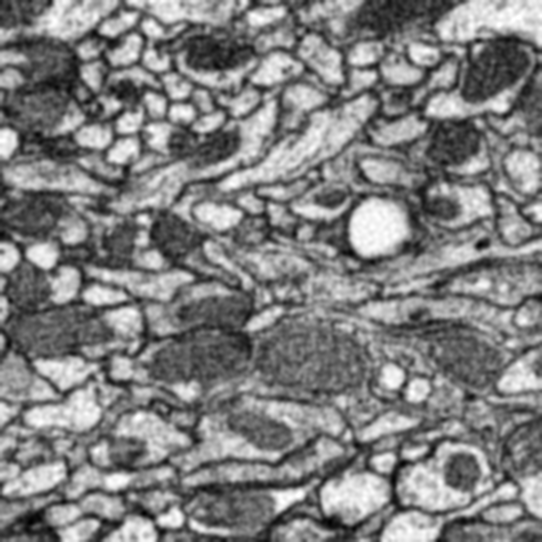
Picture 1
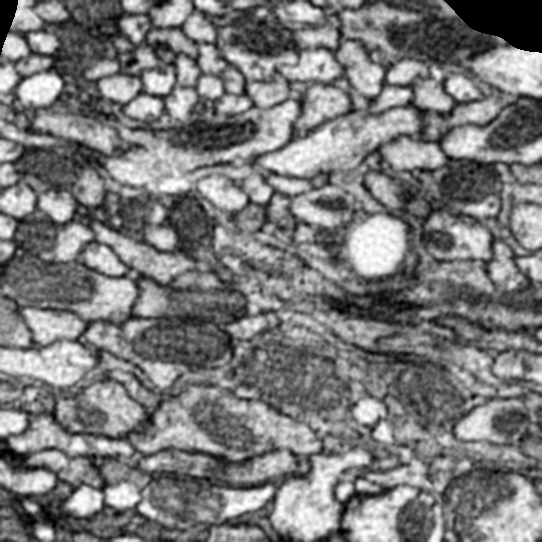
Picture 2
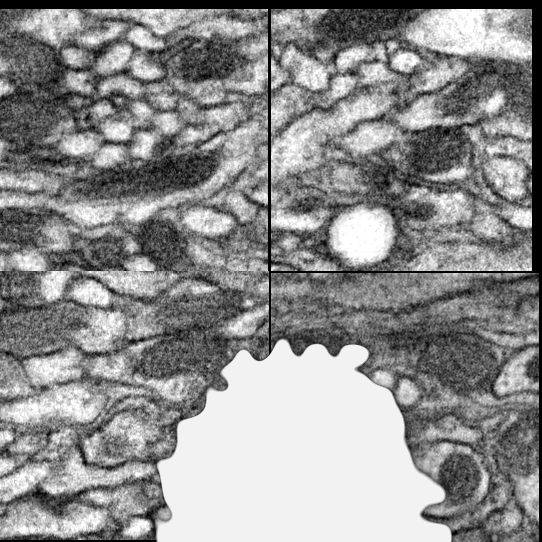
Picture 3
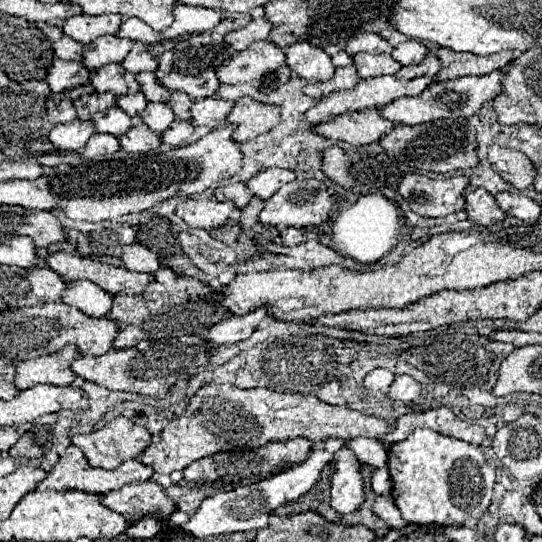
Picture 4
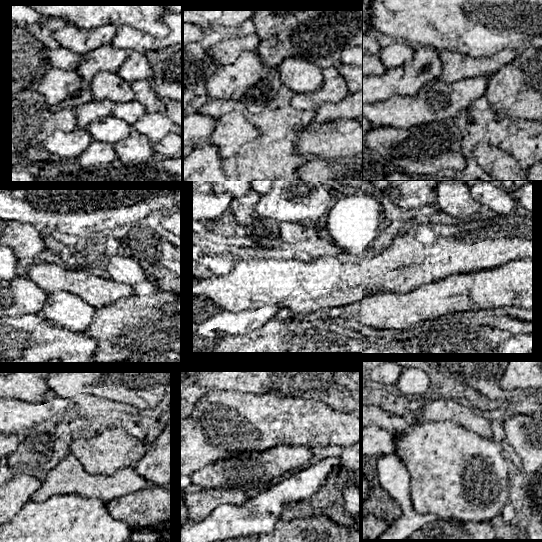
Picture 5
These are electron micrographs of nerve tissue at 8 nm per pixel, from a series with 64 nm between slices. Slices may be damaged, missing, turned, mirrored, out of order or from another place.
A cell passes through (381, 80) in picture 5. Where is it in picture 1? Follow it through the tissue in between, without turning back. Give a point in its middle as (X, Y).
(324, 134)

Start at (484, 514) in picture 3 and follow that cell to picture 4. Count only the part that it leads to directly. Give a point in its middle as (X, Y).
(384, 508)

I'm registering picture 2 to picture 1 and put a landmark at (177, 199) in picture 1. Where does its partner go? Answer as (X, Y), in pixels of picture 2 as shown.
(190, 170)

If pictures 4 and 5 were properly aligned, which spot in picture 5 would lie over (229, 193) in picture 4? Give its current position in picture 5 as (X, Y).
(231, 187)

